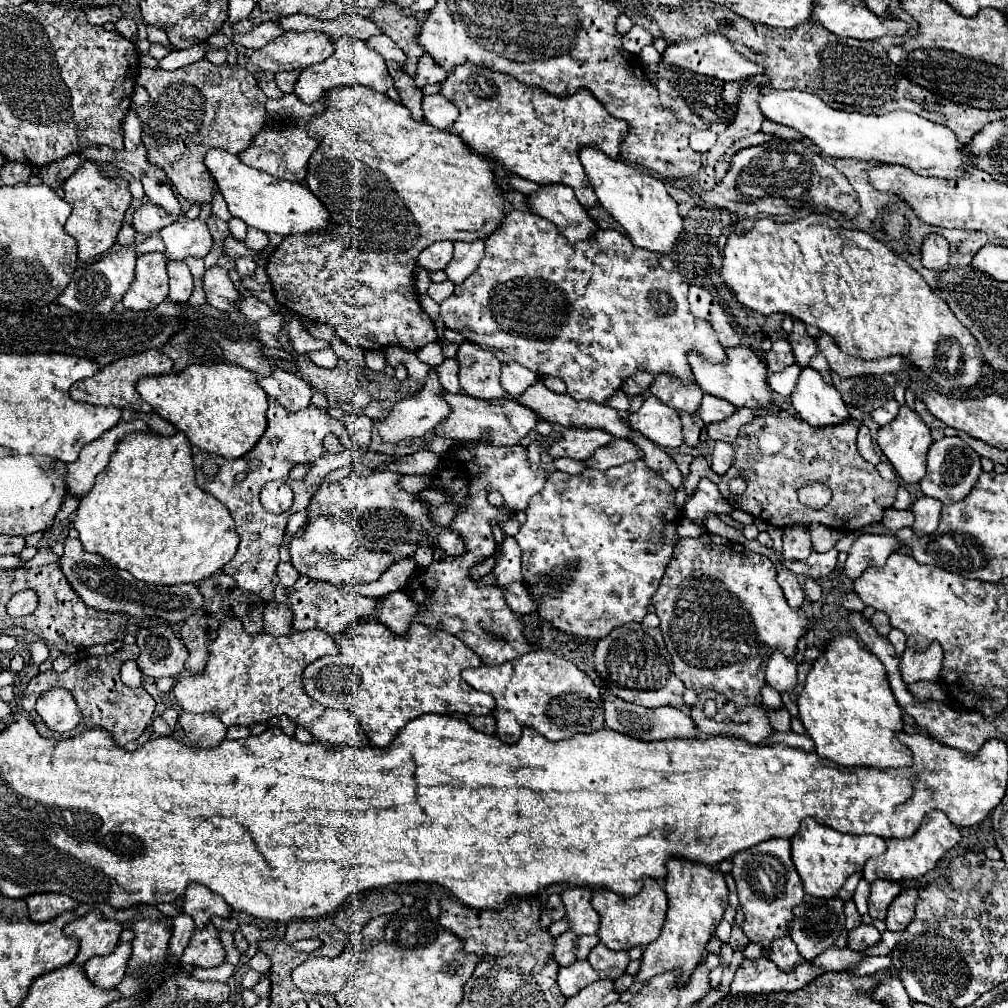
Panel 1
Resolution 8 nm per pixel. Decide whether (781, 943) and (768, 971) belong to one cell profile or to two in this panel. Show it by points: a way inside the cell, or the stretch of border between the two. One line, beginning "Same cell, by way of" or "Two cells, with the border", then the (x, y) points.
Two cells, with the border (769, 959), (784, 970), (784, 972), (791, 972), (795, 967), (807, 961)

